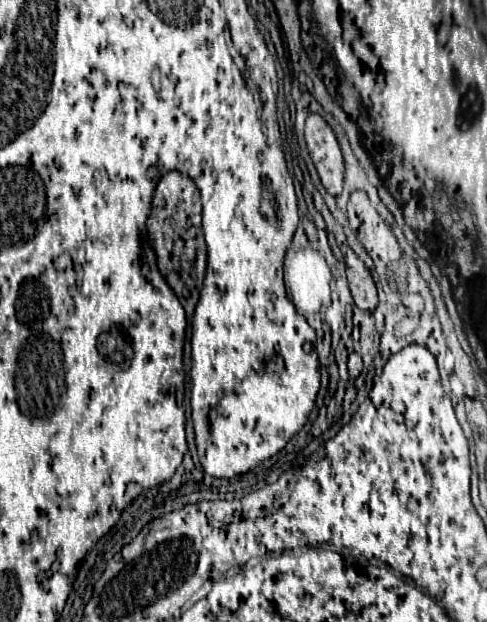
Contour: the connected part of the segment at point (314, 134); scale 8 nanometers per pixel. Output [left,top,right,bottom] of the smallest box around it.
[304,113,344,195]

